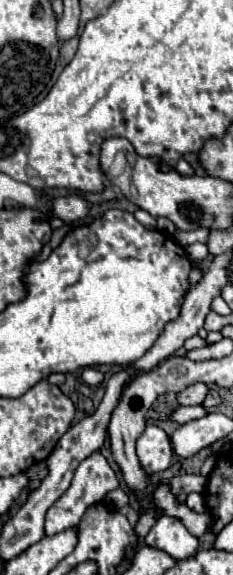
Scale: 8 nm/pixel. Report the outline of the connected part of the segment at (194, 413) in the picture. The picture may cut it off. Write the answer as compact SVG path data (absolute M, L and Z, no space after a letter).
M196 405L196 407L180 407L180 409L176 409L172 413L172 419L182 425L182 423L188 423L188 421L204 417L204 415L206 415L206 409L202 405Z

